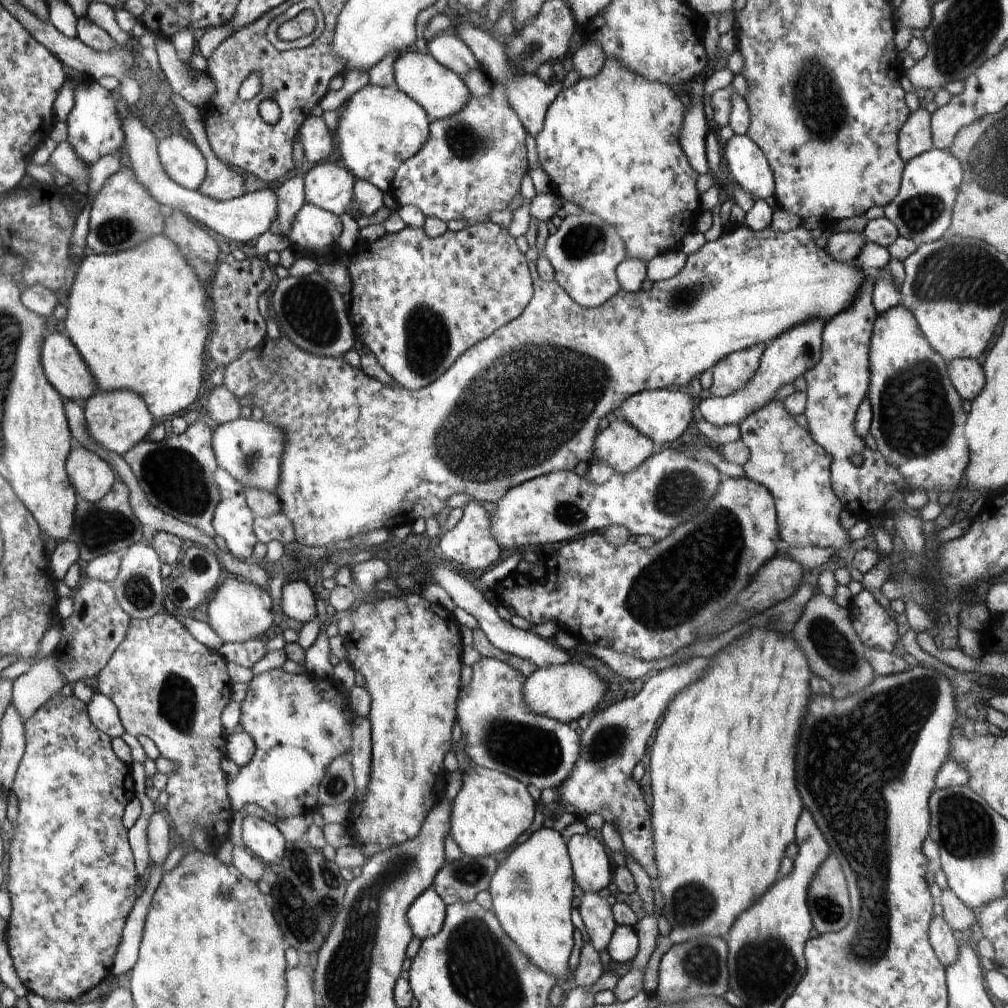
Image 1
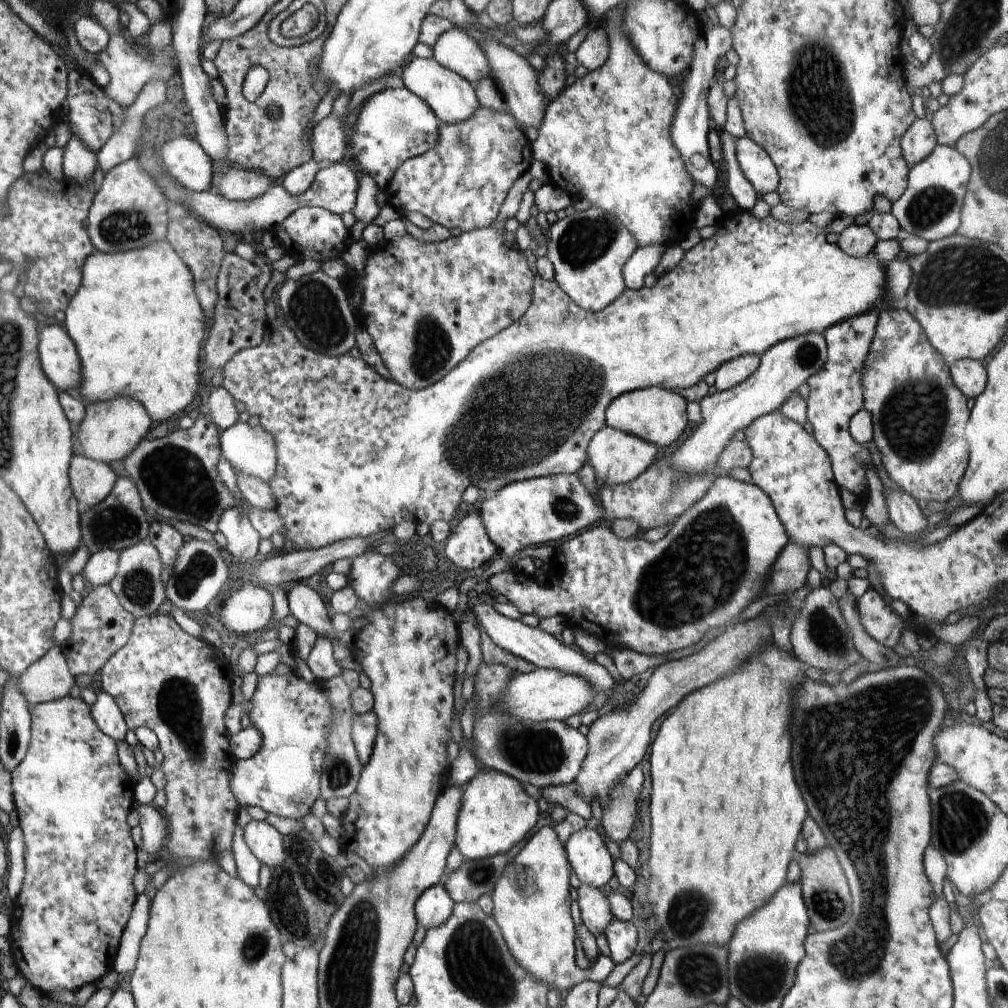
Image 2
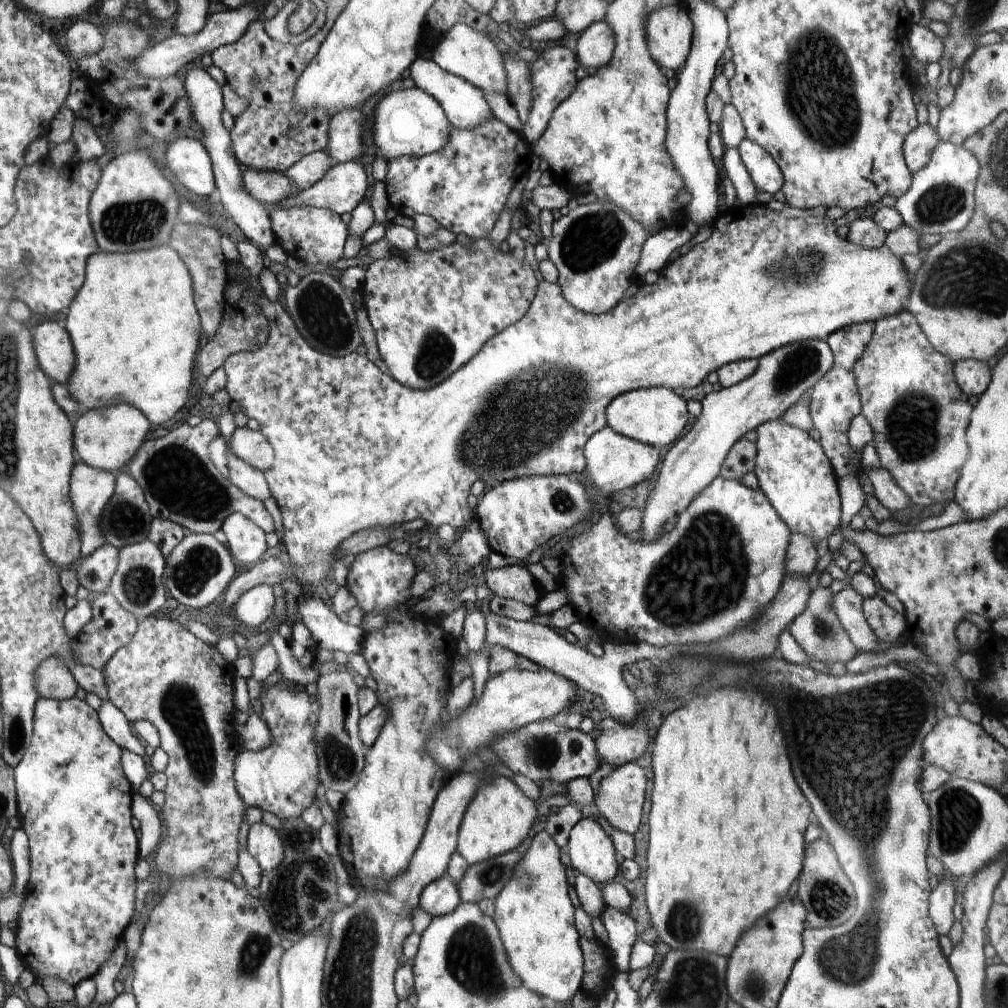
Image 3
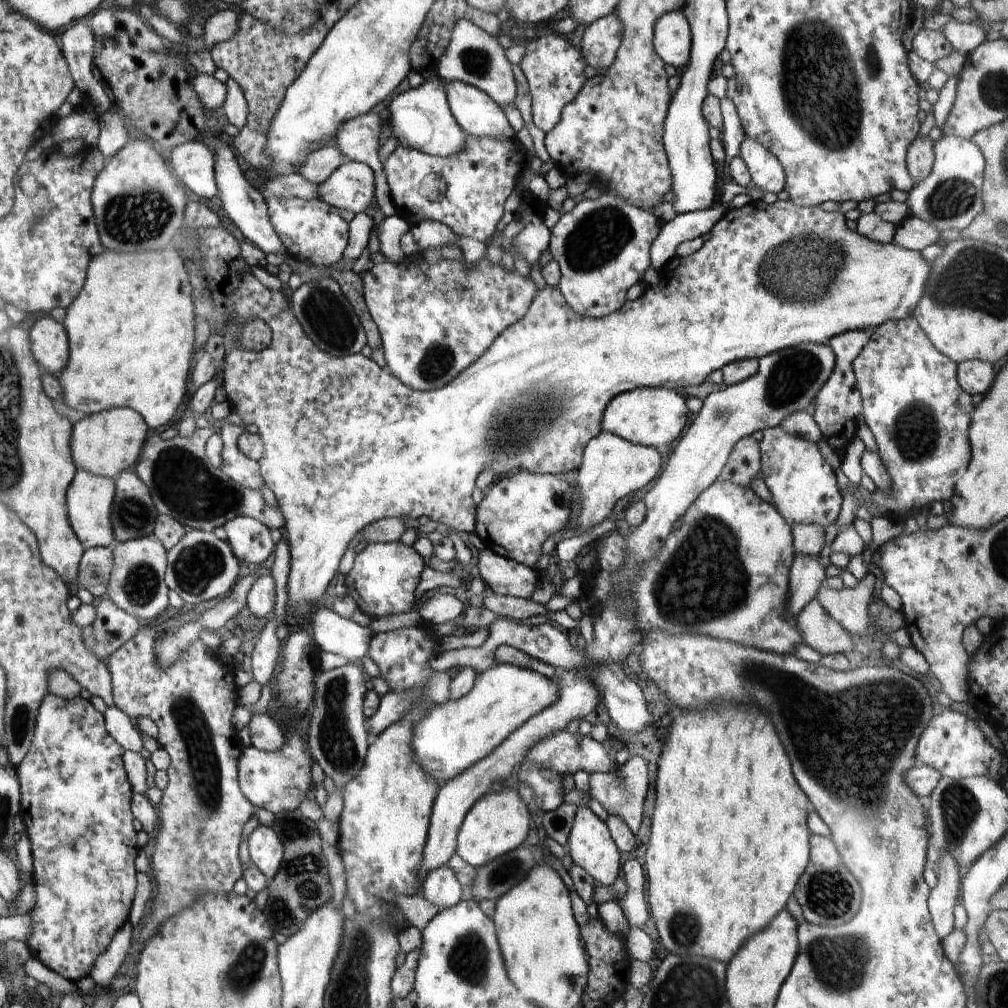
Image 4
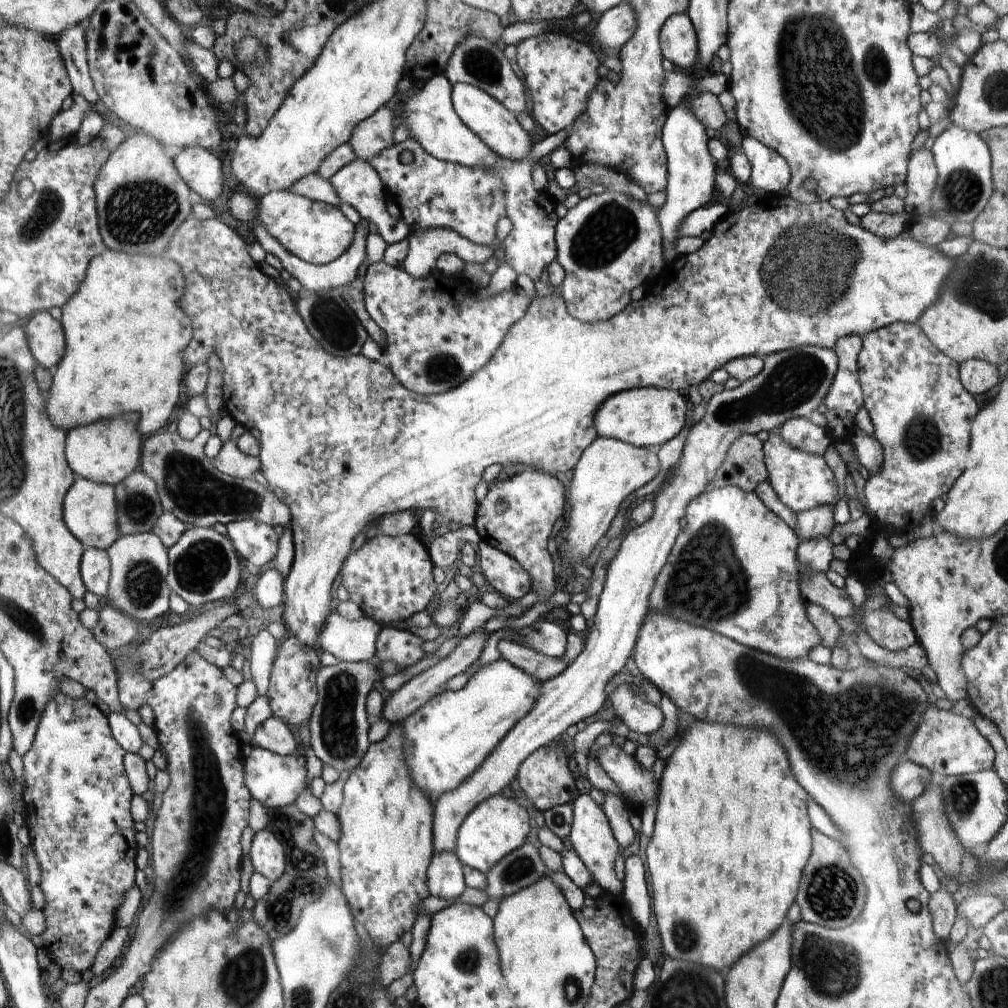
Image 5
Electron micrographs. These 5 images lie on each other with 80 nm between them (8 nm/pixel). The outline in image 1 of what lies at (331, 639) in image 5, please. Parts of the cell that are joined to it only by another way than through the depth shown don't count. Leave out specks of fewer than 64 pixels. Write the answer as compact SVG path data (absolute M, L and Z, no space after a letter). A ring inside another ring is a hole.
M291 577L281 590L280 610L283 616L305 623L317 614L315 599L304 578Z

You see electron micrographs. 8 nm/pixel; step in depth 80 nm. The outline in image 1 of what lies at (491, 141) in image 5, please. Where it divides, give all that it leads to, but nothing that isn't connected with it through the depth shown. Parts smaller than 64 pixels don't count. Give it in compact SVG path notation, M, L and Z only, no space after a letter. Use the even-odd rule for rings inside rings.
M415 47L396 56L393 63L396 86L417 102L428 115L429 121L448 118L465 107L470 92L464 81L453 71L442 66L430 53L422 54Z

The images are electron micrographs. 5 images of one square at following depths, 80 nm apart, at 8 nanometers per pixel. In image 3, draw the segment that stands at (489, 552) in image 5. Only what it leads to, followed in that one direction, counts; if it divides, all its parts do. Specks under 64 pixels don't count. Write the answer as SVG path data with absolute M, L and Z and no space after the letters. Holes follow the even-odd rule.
M519 563L495 570L485 567L486 584L496 597L523 601L529 607L536 608L545 595L532 575Z

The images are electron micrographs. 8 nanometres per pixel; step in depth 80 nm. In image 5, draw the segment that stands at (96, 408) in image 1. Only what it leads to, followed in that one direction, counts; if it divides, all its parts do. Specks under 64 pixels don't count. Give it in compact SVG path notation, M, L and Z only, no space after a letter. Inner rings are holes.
M126 413L125 417L103 418L88 425L80 425L68 430L65 442L65 457L77 477L87 478L97 483L117 486L141 462L139 416Z

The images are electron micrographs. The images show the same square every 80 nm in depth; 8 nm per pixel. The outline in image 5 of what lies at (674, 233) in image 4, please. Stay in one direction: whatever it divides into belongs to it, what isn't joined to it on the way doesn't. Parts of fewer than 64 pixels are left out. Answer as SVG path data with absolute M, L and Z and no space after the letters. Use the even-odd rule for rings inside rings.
M723 203L711 206L700 206L687 214L677 226L677 234L684 236L700 236L706 230L712 230L713 226L727 215L726 205Z

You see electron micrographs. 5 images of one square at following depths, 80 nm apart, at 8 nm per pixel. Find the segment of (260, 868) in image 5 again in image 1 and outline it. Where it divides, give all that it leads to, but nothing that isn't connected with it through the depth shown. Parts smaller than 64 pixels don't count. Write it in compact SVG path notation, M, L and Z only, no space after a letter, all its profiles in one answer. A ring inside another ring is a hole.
M248 814L241 826L241 839L252 854L277 868L286 854L286 840L281 830L261 817Z

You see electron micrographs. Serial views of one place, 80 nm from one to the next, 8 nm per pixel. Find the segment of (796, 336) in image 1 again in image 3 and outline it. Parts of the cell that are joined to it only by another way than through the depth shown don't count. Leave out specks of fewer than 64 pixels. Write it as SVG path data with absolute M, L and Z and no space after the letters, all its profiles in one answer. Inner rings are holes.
M825 340L798 341L761 356L754 374L742 382L706 395L694 426L684 438L673 443L660 464L658 479L643 510L641 540L660 538L664 522L678 516L719 475L723 460L734 443L763 422L781 418L790 406L802 400L802 394L811 392L830 370L832 361L833 354Z

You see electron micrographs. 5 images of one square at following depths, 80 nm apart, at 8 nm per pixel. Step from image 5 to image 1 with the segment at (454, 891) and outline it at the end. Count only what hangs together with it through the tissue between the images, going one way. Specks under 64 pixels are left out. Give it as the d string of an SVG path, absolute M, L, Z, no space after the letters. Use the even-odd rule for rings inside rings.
M430 888L425 890L410 905L407 912L407 922L414 936L414 943L420 943L425 938L433 937L442 930L445 910L448 905Z

